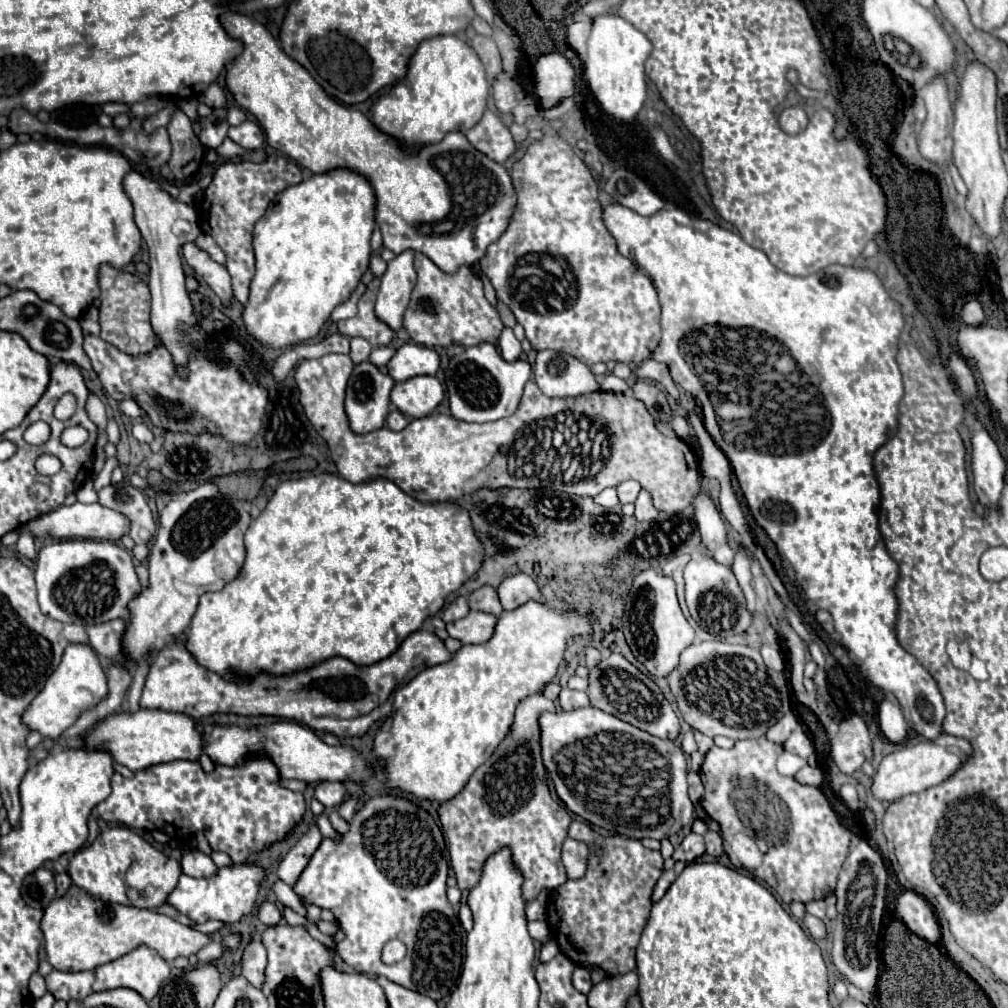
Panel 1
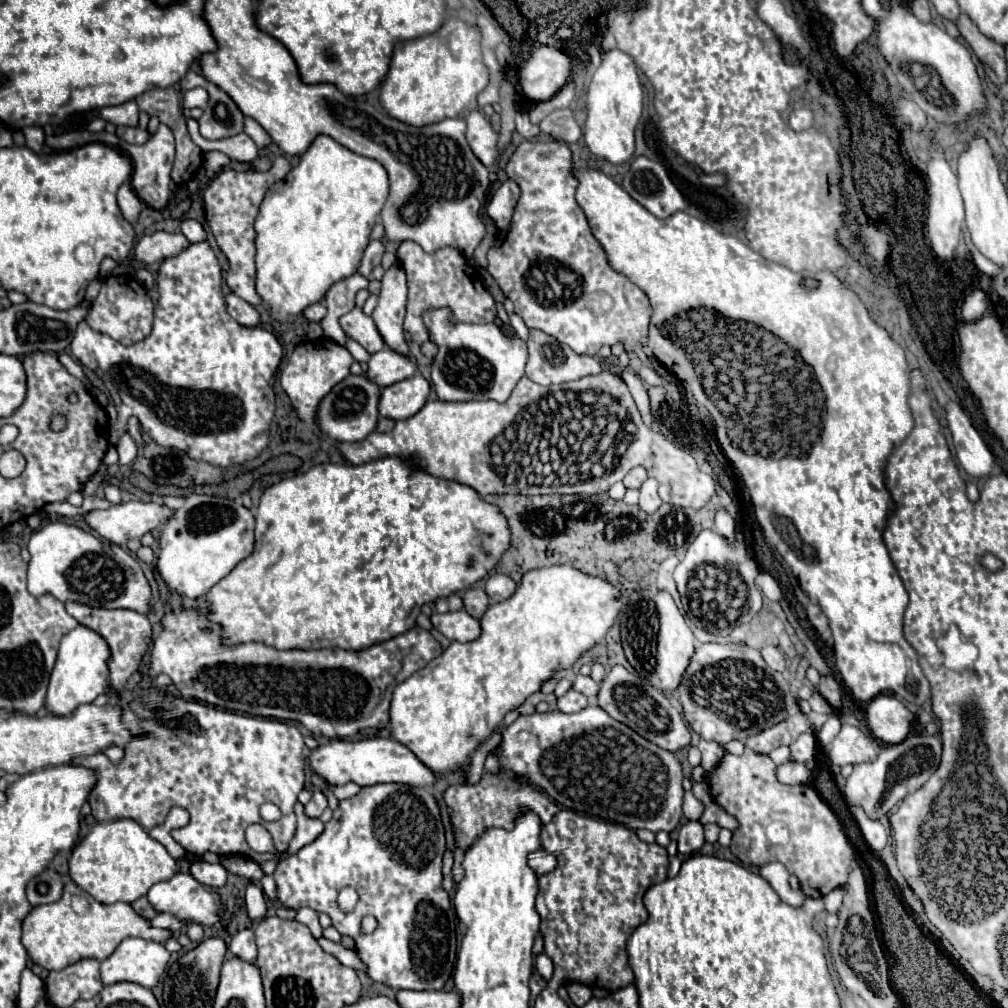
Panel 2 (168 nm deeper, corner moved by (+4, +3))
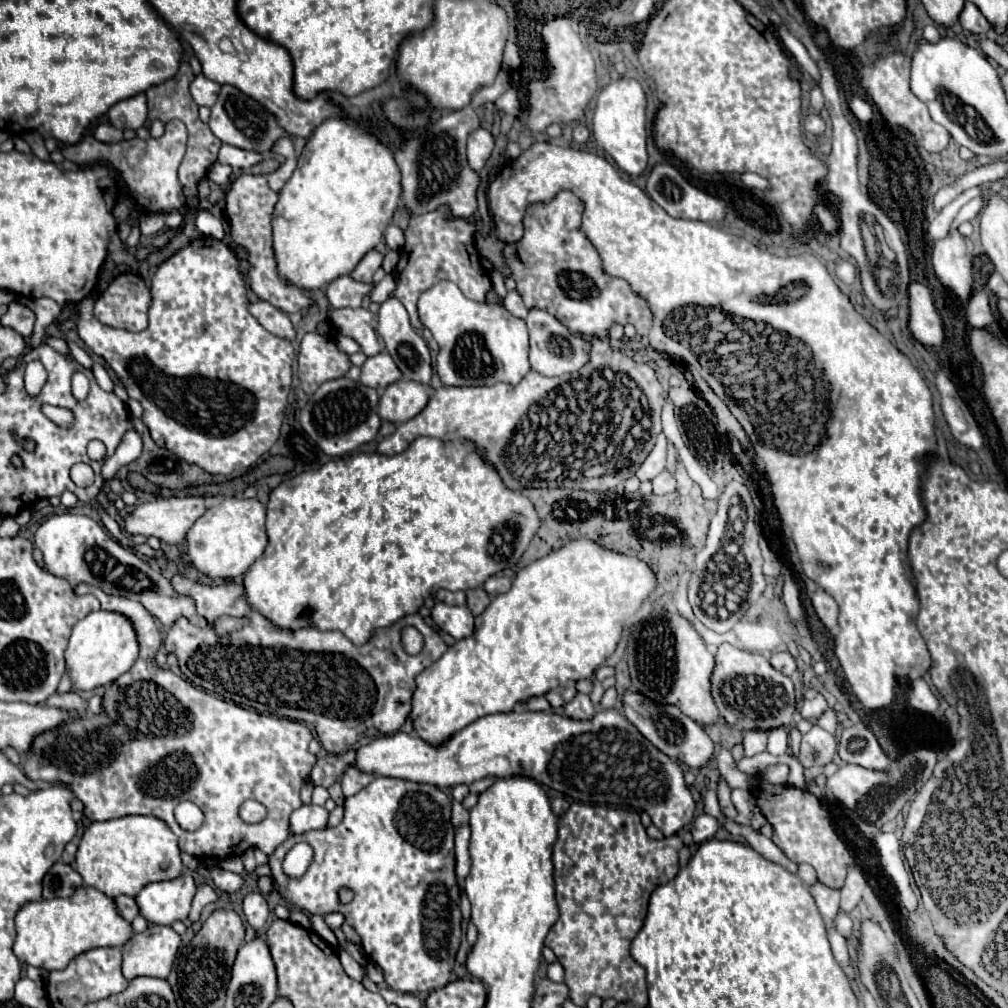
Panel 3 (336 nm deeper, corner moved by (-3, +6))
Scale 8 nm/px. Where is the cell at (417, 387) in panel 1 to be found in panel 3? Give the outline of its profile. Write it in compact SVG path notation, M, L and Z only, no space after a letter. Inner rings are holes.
M400 379L386 387L380 397L378 415L392 423L404 423L416 417L428 405L428 387L418 381Z

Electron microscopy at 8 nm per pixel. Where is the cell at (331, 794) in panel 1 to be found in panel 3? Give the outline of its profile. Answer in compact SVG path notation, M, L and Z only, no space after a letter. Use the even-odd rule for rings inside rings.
M302 805L290 815L290 831L300 835L312 829L324 829L328 821L326 807L320 805Z

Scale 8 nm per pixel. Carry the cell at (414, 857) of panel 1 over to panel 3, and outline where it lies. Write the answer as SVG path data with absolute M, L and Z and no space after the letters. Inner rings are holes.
M376 777L360 793L346 797L344 819L332 829L310 831L288 837L282 847L270 855L272 879L278 893L290 909L304 913L326 915L340 911L346 923L356 929L362 939L366 957L378 963L384 971L388 987L402 993L430 993L450 983L456 953L460 949L460 893L454 879L454 829L450 823L450 797L434 785L418 785L414 781L402 781L392 777ZM296 843L308 843L314 849L314 859L308 871L292 879L282 871L282 859ZM340 889L350 889L354 899L342 903L338 899Z

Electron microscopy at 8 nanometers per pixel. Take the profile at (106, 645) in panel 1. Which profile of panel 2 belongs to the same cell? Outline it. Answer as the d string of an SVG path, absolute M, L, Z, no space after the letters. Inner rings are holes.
M71 600L65 608L79 624L97 630L107 640L111 648L111 686L123 702L123 720L129 722L129 716L135 716L137 724L143 724L143 732L147 732L147 736L139 736L139 740L127 744L119 764L113 764L103 752L87 756L87 760L71 760L71 764L83 766L97 776L97 782L87 796L93 810L91 816L95 820L131 818L145 830L151 830L165 822L171 806L183 806L189 810L191 822L177 832L173 830L171 836L189 854L239 854L249 856L255 862L265 862L275 860L285 852L295 836L297 818L293 806L305 784L303 734L281 720L221 710L197 700L177 698L157 688L143 690L135 686L125 690L125 682L137 672L141 658L151 644L151 624L147 616L133 610L71 604ZM263 802L273 802L281 808L281 822L265 822L259 816L259 806ZM249 824L263 824L269 830L277 854L251 854L245 842Z

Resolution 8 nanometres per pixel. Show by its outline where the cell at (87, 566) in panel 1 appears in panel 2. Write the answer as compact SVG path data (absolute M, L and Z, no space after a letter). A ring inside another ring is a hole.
M49 522L29 540L29 592L53 594L61 602L75 600L93 608L129 608L139 614L153 612L153 592L139 562L117 544L103 544L91 532L65 522Z

